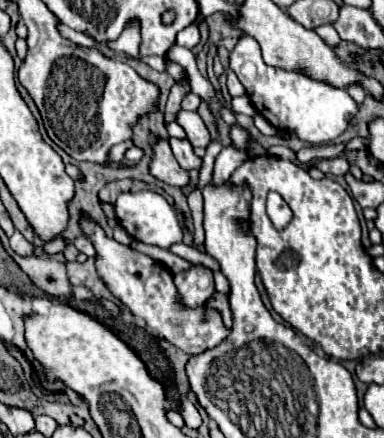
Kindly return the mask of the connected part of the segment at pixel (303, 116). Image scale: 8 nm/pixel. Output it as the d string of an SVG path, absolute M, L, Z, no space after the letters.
M242 36L238 40L230 54L230 68L244 84L246 94L260 116L264 116L274 128L284 130L290 136L306 140L314 146L338 138L348 128L350 118L354 118L358 112L356 102L346 90L316 82L304 74L292 74L288 70L264 64L260 44L252 36Z

